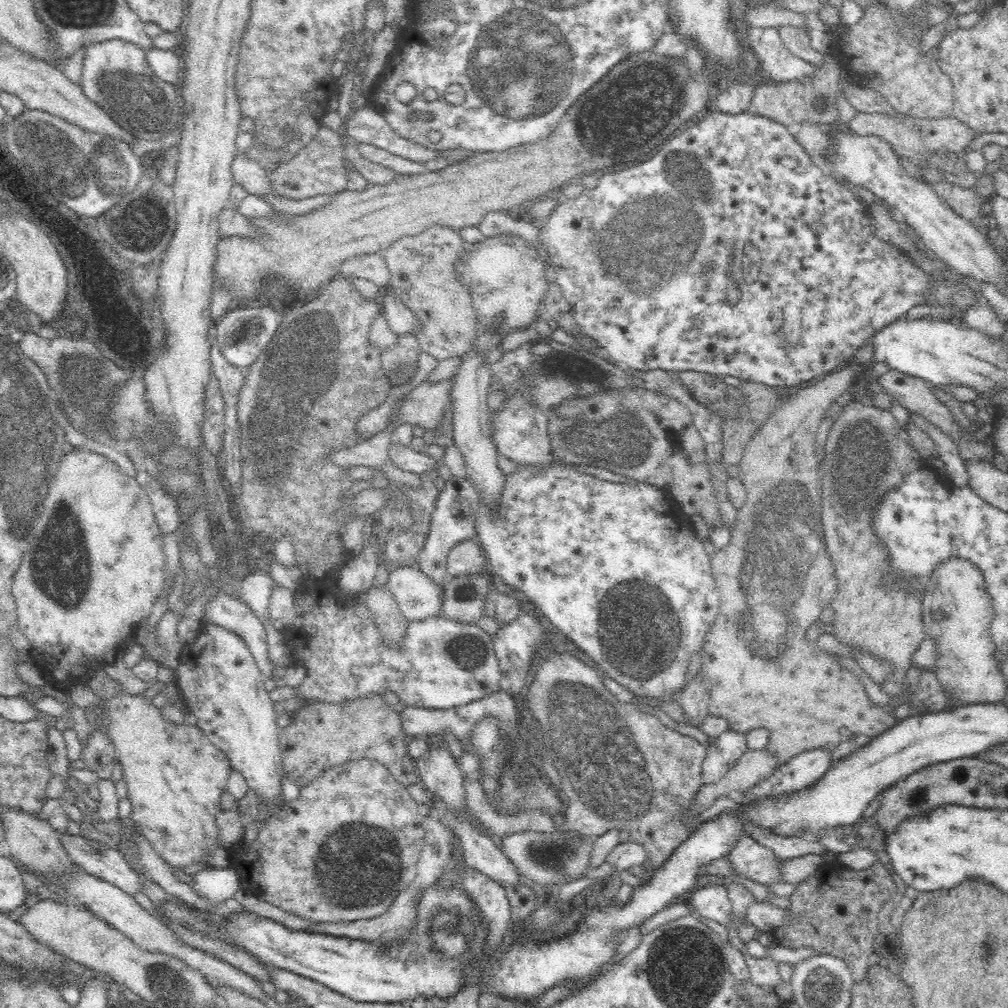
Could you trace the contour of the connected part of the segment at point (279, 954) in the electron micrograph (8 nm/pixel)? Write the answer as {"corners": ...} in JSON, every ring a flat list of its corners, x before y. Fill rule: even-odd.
{"corners":[[436,882,426,888,417,902,419,902,417,908,421,913,417,914,413,931,408,932,411,933,409,939,404,938,404,935,398,935,394,939,390,939,390,944,384,944,384,940,373,942,350,937,342,938,312,930,293,932,291,927,286,927,270,918,258,917,246,909,244,913,232,915,225,920,211,913,201,912,195,906,189,906,175,896,170,896,158,908,158,911,162,913,163,920,176,921,176,924,190,927,192,931,196,931,200,935,216,937,232,944,232,946,240,946,262,964,268,963,268,965,292,971,302,977,311,978,337,993,345,994,360,1002,405,1002,418,998,418,996,426,1000,430,996,439,996,442,999,450,998,450,994,456,994,462,988,462,984,466,980,464,977,466,972,474,967,475,963,483,956,484,944,488,938,486,923,481,920,474,902,470,896,464,893,460,884,454,885,449,888,449,891,446,891,442,885,438,885]]}

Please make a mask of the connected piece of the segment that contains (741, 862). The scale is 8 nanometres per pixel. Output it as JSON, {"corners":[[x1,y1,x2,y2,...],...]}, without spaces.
{"corners":[[746,832,736,834,736,844,727,856,734,874,739,874,760,884,784,882,780,867,782,860,760,845]]}

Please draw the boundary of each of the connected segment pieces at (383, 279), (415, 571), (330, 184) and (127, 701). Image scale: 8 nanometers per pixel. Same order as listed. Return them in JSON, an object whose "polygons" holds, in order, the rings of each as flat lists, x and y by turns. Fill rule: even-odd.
{"polygons":[[[379,253,371,256,372,258,363,256,344,262,339,271,339,277,349,280,353,277,368,278,368,280,376,282,378,288,382,290,384,286,389,284,390,271,387,268,386,260,383,258,383,253,382,256]],[[418,564,412,566,398,566,392,572,388,572,385,578,386,587,390,589,390,593,394,595,398,607,404,618,410,621,419,621,428,618,429,616,436,616,441,614,443,590,440,585,436,585,430,577,422,572]],[[323,124,318,132,310,144,303,146,293,159,280,162,276,169,269,171,272,187,278,195,302,200,318,195,334,196,347,189,348,170,340,134]],[[122,688,120,691,116,693,114,698,110,698,110,700,103,701,102,705,99,706,90,706,85,709,87,712,87,718,89,719,90,724,94,726,94,729,98,728,105,732,110,742,114,743,114,750,117,759,120,762,120,766,122,767,123,780,126,782,127,786,127,798,132,803,132,814,130,814,129,819,131,820,131,824,135,824,135,828,140,834,144,835,146,840,150,841,152,848,172,867,180,868,185,866,190,866,195,862,201,862,202,859,206,858,211,850,220,847,220,839,218,839,218,826,216,825,216,815,221,812,220,807,220,796,224,790,227,789,227,780,231,771,231,764,228,760,228,757,214,744,212,741,204,735,204,732,197,726,188,726,188,724,172,724,170,721,164,719,162,717,162,712,160,708,154,706,148,698,142,697,141,694,136,694,136,696,131,696],[101,713,106,713,108,716,108,728,98,727,94,722,94,719,97,715]]]}

